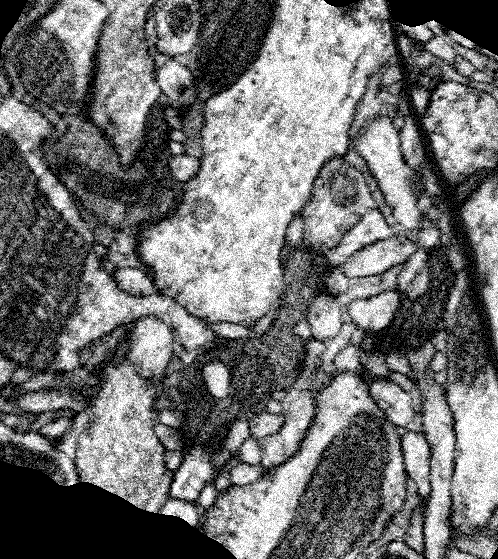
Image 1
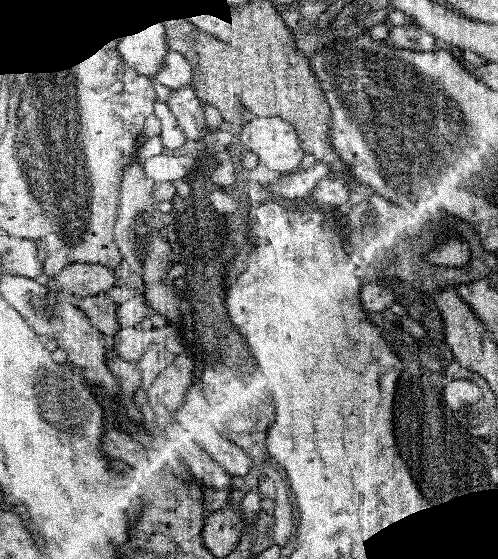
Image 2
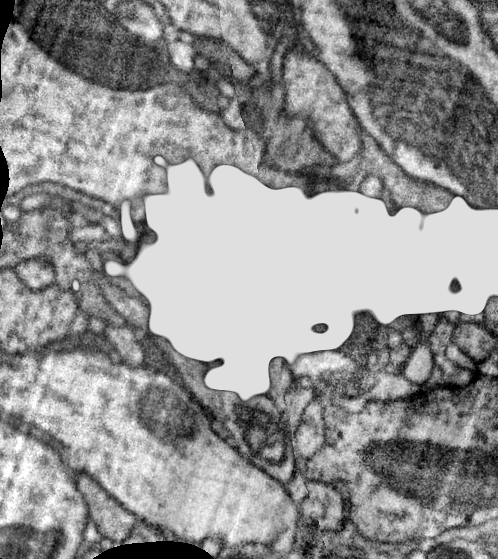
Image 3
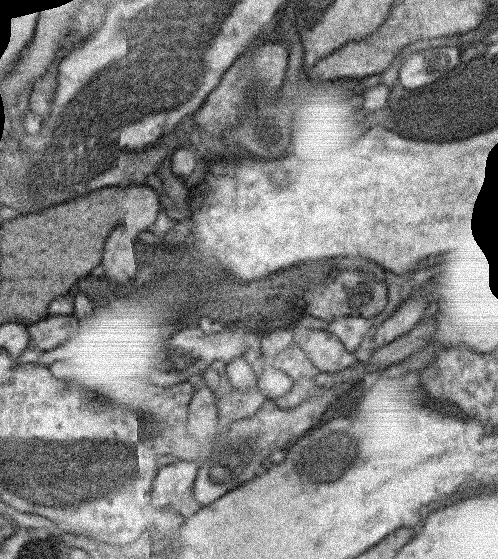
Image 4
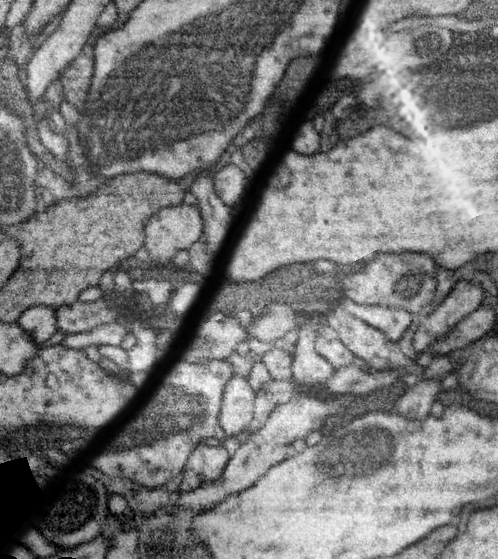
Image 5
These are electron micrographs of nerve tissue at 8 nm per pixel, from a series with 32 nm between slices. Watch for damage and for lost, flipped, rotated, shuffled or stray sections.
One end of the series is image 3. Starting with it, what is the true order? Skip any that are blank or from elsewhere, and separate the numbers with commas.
3, 4, 2, 5, 1

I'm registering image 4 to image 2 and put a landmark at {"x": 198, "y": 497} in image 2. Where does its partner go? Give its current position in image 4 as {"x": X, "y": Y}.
{"x": 445, "y": 348}

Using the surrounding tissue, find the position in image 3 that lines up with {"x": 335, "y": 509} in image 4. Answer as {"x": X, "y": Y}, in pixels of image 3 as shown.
{"x": 153, "y": 467}

